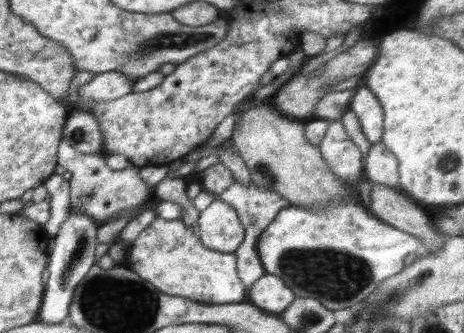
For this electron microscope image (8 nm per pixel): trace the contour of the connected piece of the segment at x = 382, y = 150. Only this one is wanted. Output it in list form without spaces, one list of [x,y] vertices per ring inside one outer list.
[[[384,143],[370,144],[364,170],[370,181],[399,188],[398,159],[384,146]]]

